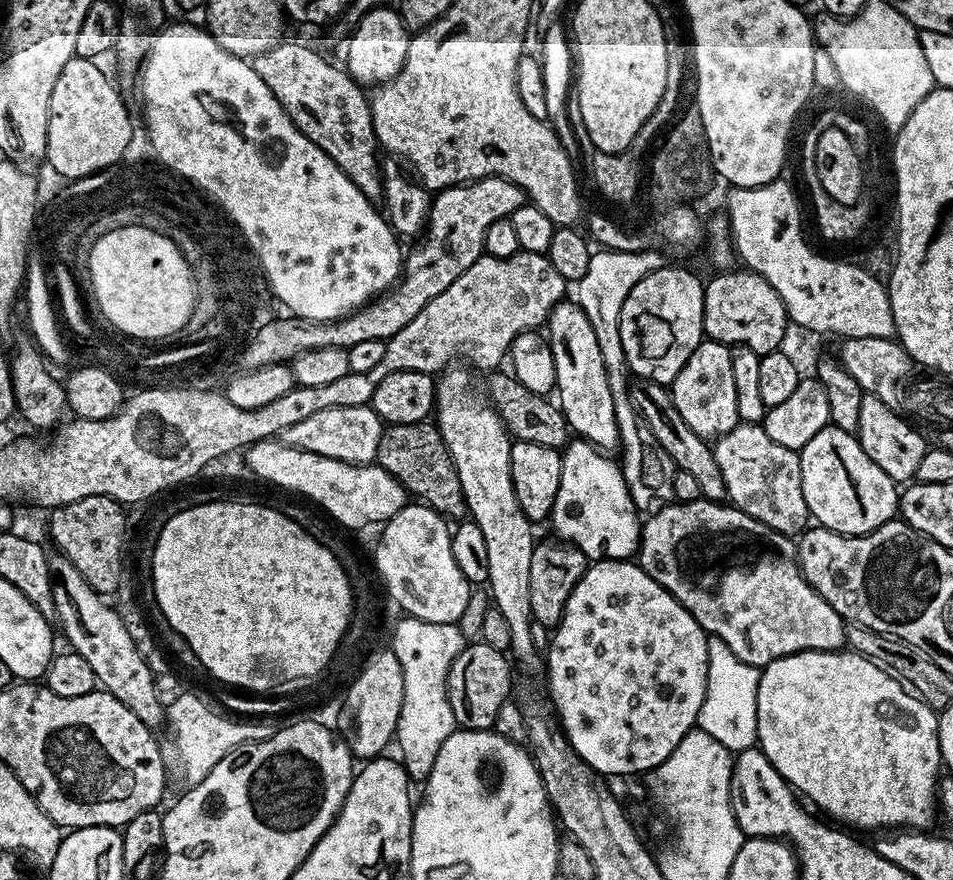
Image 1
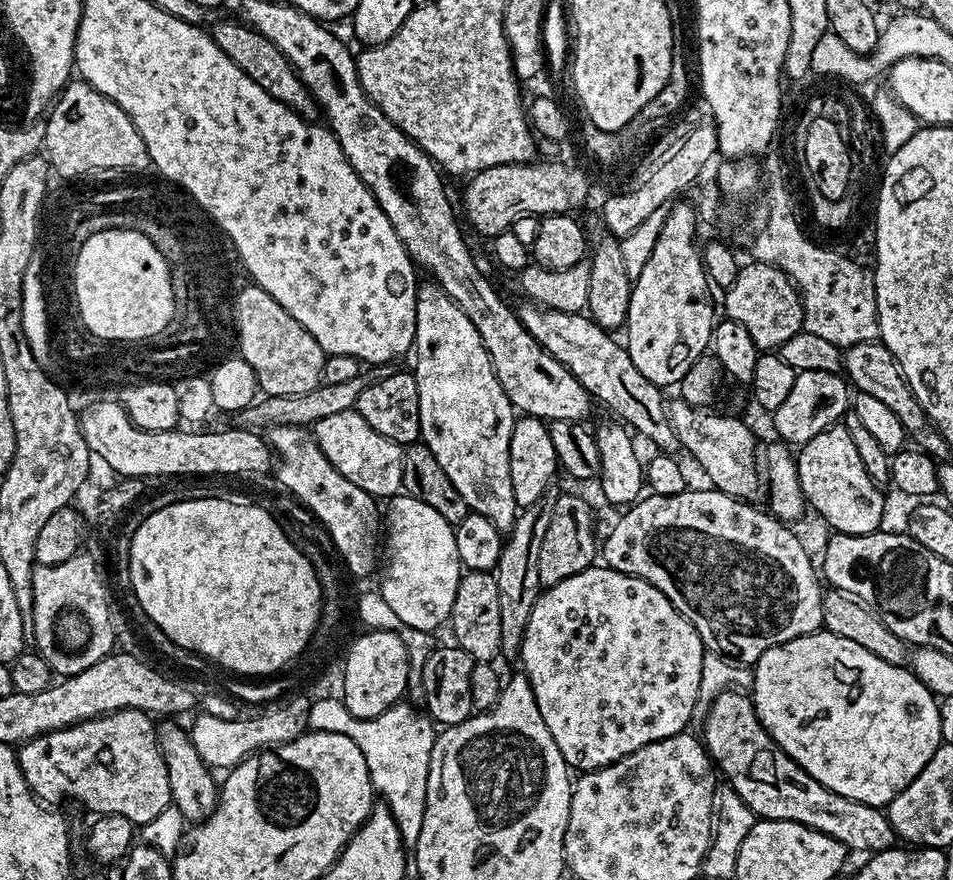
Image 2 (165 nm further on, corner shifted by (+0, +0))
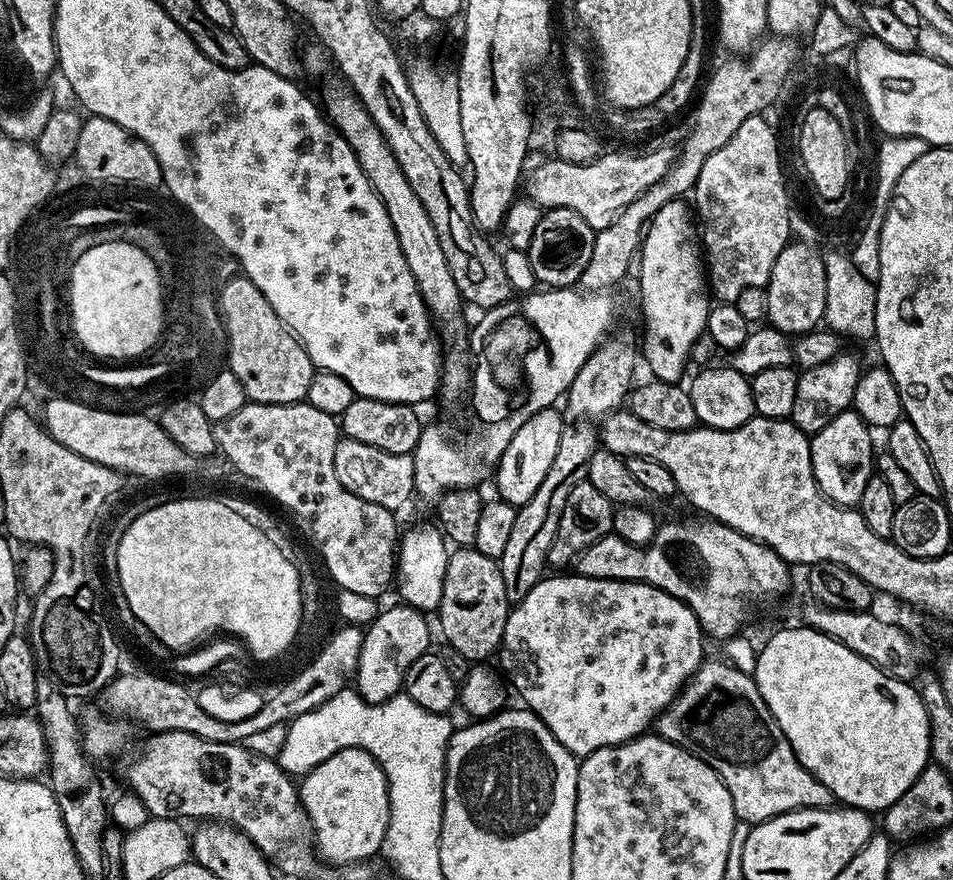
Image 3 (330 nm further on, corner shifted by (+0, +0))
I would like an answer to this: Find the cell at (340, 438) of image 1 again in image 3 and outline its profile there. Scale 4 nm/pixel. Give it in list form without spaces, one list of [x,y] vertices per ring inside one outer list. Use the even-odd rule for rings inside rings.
[[[341,438],[334,450],[334,470],[338,474],[338,482],[342,482],[346,490],[358,494],[358,498],[366,498],[366,502],[399,510],[408,499],[413,499],[416,483],[411,455],[390,454],[366,442]]]

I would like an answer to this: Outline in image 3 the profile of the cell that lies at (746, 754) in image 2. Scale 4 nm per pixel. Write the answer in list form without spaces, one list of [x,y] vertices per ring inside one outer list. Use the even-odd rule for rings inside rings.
[[[708,658],[701,663],[696,669],[696,673],[692,675],[684,687],[676,693],[676,697],[672,699],[663,712],[656,717],[654,721],[655,731],[664,740],[669,740],[675,744],[681,744],[687,752],[693,752],[698,758],[702,758],[706,763],[716,771],[722,778],[722,782],[726,786],[726,790],[730,790],[730,798],[734,802],[734,810],[736,811],[737,821],[747,822],[749,825],[760,824],[764,820],[769,820],[775,816],[781,816],[783,812],[794,812],[798,808],[830,808],[833,807],[834,797],[829,788],[824,785],[818,778],[814,778],[803,768],[798,762],[798,758],[794,754],[794,750],[790,746],[790,742],[786,738],[786,734],[782,734],[782,730],[778,726],[778,722],[774,718],[774,714],[770,714],[770,710],[766,706],[766,702],[762,698],[762,694],[758,690],[755,679],[749,673],[738,670],[734,666],[730,666],[725,660],[719,658]]]

